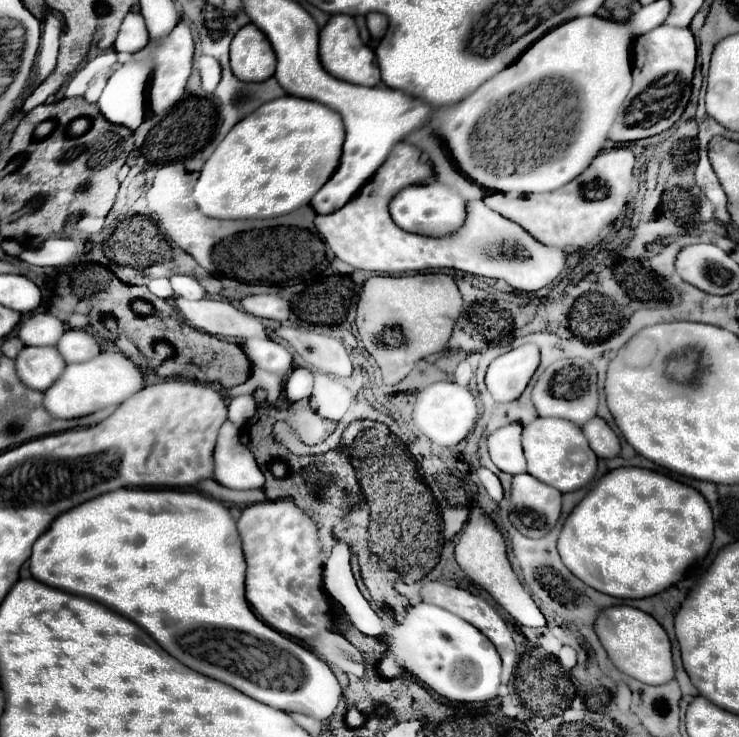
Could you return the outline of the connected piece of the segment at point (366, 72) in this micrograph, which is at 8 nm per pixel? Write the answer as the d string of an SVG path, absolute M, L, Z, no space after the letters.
M336 13L328 19L324 29L320 31L320 61L322 67L336 79L354 83L354 85L364 85L364 87L374 87L380 81L380 69L376 63L376 55L370 47L366 47L358 35L358 27L350 15Z

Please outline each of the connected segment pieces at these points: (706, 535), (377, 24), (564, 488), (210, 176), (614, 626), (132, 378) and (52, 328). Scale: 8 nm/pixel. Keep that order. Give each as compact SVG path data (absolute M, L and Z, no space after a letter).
M620 467L608 471L564 521L562 533L558 537L558 553L562 563L576 577L596 591L622 599L642 599L678 581L680 569L684 569L694 557L704 557L712 541L712 511L696 489L650 469Z
M368 13L366 15L366 25L368 25L368 31L370 31L372 37L382 39L384 33L386 33L386 27L388 27L388 19L382 13Z
M538 417L530 425L524 427L522 433L522 447L528 461L528 473L534 475L538 481L556 487L560 493L570 493L586 487L596 475L598 457L590 451L582 429L566 419L554 417Z
M290 95L268 101L252 115L238 121L210 155L194 187L194 201L204 215L214 219L270 219L288 215L308 205L312 195L330 179L338 165L342 143L342 119L322 103Z
M616 605L602 609L596 619L596 635L600 637L600 643L604 645L610 661L626 675L646 683L646 685L662 685L674 679L674 663L672 663L672 645L666 635L666 631L660 627L660 623L634 607L628 605Z
M102 351L94 359L86 363L72 363L64 369L58 381L44 391L44 407L56 419L76 419L90 413L96 413L104 407L120 405L130 395L138 393L146 385L142 371L122 353L108 353Z
M50 313L32 315L18 329L18 337L24 345L56 345L62 333L64 323Z

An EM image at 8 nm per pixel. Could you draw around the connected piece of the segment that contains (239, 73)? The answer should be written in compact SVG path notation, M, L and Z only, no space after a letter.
M256 25L242 27L230 45L232 73L240 81L266 81L274 75L276 55Z

